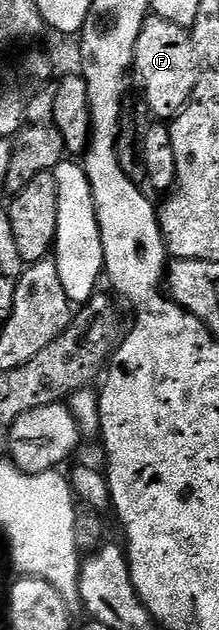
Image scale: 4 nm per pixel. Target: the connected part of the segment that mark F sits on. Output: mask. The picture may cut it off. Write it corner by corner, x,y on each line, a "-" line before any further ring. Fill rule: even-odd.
156,16
146,18
139,32
139,40
133,49
132,73
141,81
141,90
145,93
145,102
157,120
172,120
177,113
189,103
189,97
197,79
197,57
193,54
193,40
190,31
179,28
175,24
167,24
167,20

